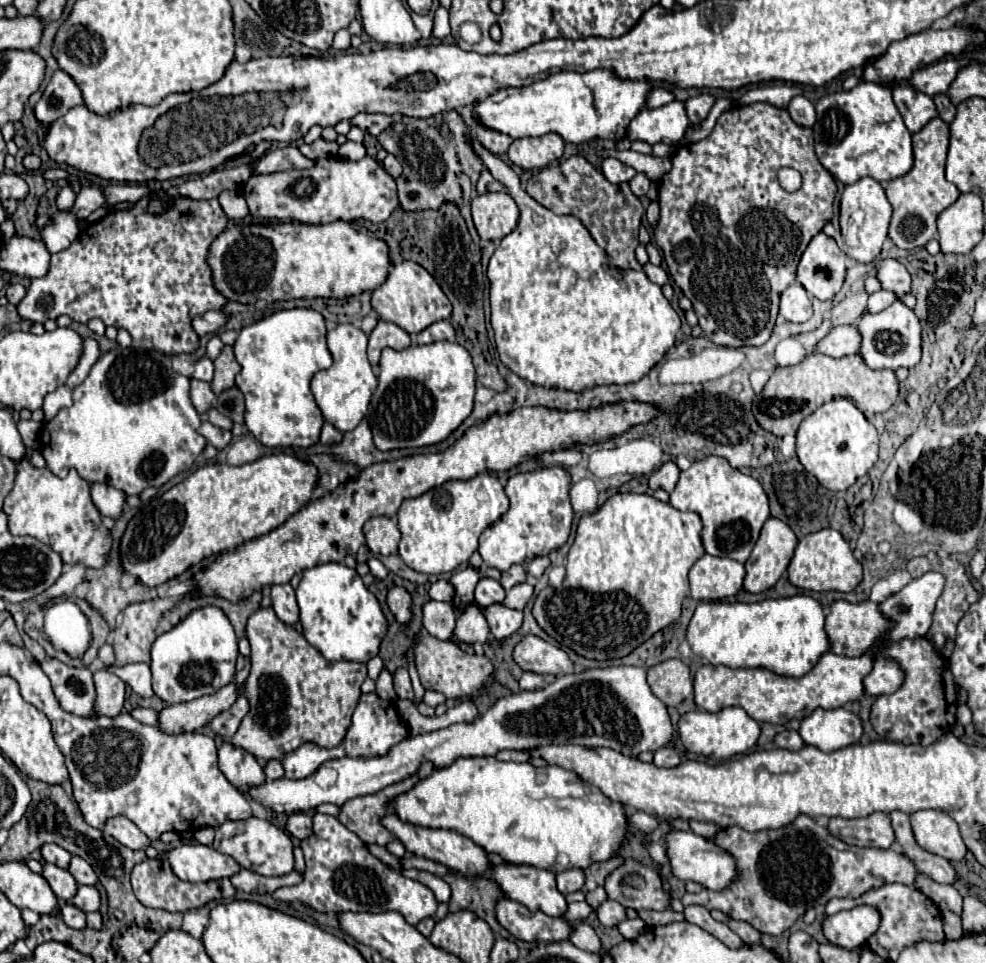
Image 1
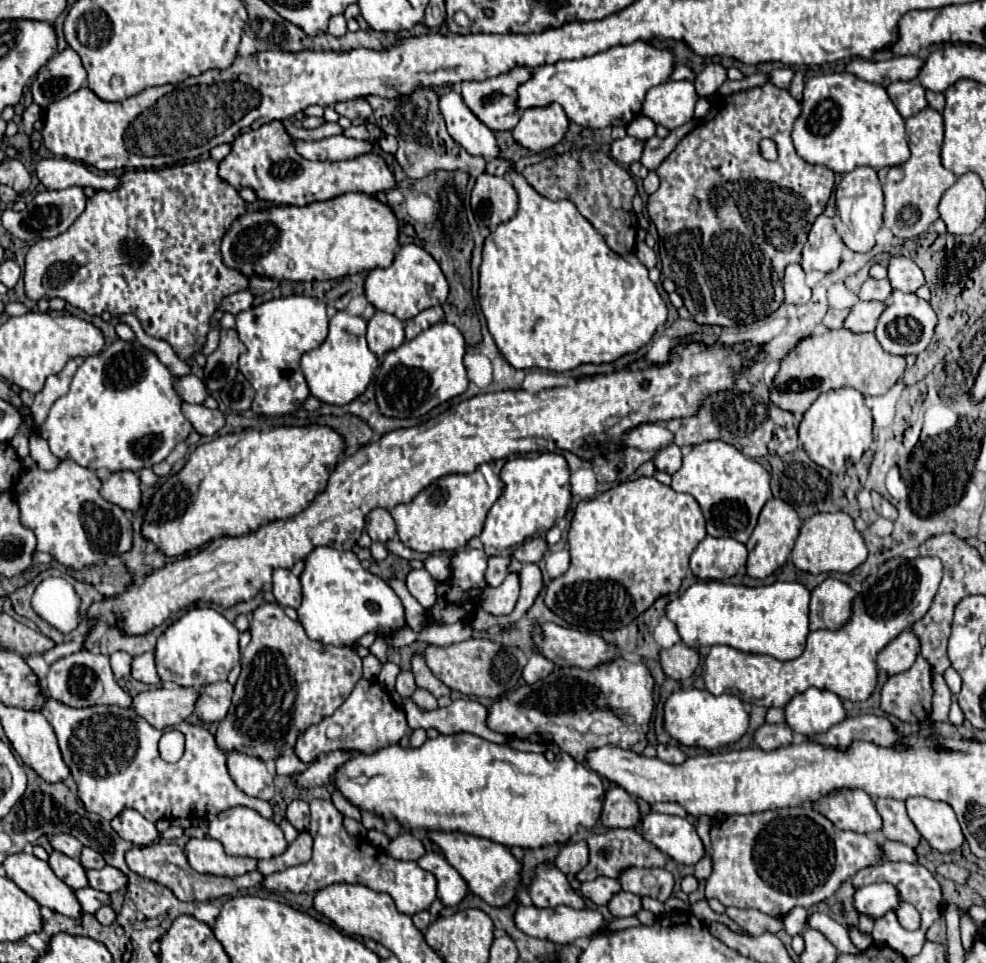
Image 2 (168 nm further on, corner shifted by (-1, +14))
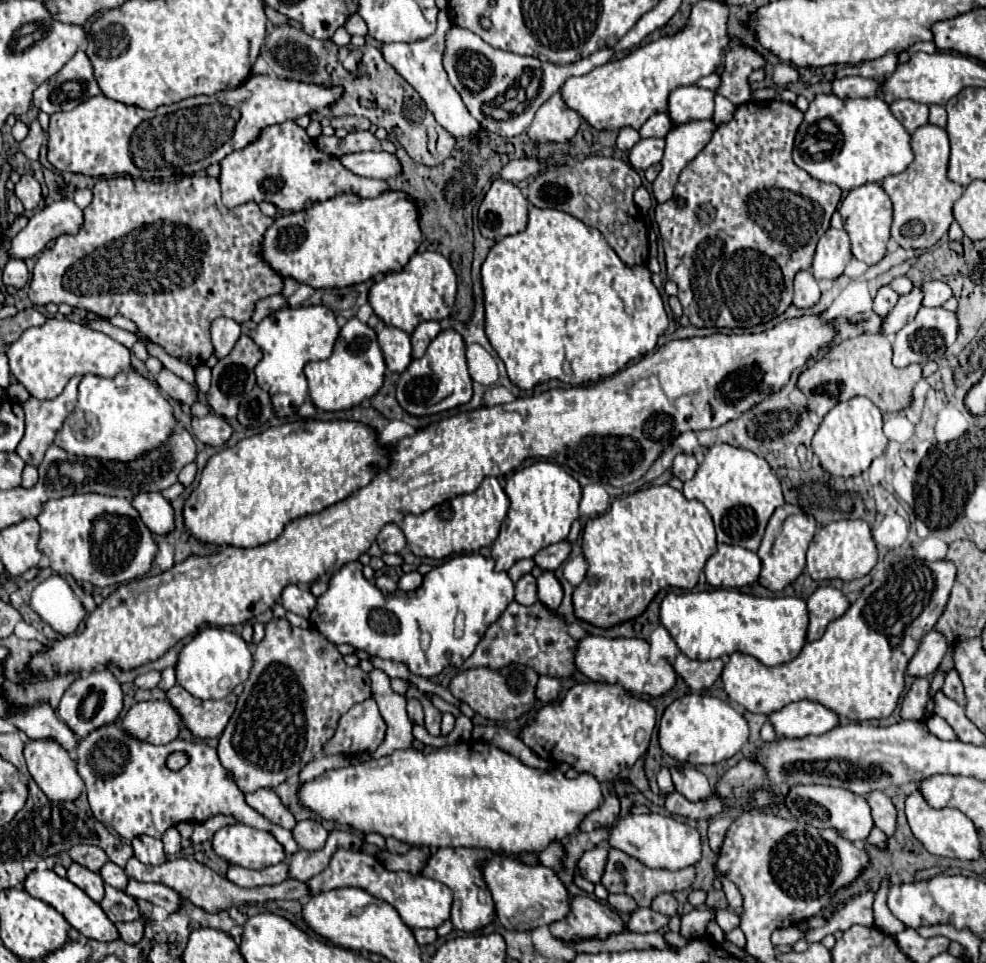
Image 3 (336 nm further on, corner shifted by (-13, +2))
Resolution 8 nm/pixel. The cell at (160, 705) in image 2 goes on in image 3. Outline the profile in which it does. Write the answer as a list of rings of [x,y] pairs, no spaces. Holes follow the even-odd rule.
[[[168,700],[138,702],[122,718],[122,728],[126,732],[130,732],[134,738],[148,740],[150,744],[158,746],[158,744],[168,744],[168,742],[172,742],[172,740],[178,738],[178,734],[182,730],[182,716],[178,714],[178,710],[174,710],[174,706],[170,706]]]

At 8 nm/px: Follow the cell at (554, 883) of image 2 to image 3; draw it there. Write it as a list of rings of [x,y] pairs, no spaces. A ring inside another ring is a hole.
[[[570,896],[570,912],[562,920],[550,924],[550,932],[556,938],[606,938],[624,930],[620,916],[606,904],[588,896]]]

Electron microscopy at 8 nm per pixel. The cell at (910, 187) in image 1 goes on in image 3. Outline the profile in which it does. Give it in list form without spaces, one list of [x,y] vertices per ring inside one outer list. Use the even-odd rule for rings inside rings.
[[[926,124],[912,134],[912,150],[914,162],[898,176],[888,176],[882,180],[886,194],[894,204],[894,222],[892,222],[892,238],[902,248],[930,248],[934,246],[954,222],[952,206],[962,196],[964,188],[952,180],[948,180],[948,158],[950,158],[950,142],[944,128]]]

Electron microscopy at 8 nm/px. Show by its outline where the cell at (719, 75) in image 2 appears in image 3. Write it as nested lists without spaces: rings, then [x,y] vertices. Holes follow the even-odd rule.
[[[734,40],[732,50],[724,58],[724,72],[720,76],[720,86],[716,94],[728,98],[732,104],[740,106],[744,102],[750,102],[750,84],[748,84],[748,74],[756,68],[764,66],[764,60],[760,54],[756,54],[750,48],[740,46],[740,42]]]

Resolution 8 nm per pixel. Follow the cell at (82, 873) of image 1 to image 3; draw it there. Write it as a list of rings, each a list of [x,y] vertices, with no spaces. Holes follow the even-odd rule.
[[[106,862],[106,866],[102,866],[102,870],[100,870],[100,876],[108,886],[118,888],[118,890],[124,890],[128,884],[126,872],[120,866],[116,866],[114,862]]]

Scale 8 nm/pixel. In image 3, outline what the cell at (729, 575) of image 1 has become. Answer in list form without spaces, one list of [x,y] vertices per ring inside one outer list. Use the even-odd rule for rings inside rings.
[[[718,544],[716,554],[712,554],[706,562],[704,574],[706,574],[708,584],[714,586],[714,588],[740,588],[740,586],[746,586],[746,584],[754,584],[758,580],[760,558],[758,558],[758,554],[754,554],[746,548],[730,546],[730,544]]]

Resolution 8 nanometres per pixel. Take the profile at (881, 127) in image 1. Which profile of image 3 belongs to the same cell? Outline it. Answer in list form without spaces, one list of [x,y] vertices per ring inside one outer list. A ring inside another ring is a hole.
[[[818,94],[804,114],[794,142],[794,162],[820,182],[830,182],[842,190],[858,188],[866,182],[882,182],[886,176],[904,172],[914,160],[910,134],[894,118],[882,98],[838,98]]]

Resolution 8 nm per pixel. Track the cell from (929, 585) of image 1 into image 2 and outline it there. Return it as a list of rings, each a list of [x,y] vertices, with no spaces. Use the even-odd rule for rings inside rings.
[[[918,556],[912,560],[892,558],[862,582],[862,592],[852,600],[848,622],[838,630],[822,628],[810,632],[804,652],[794,660],[780,662],[764,654],[746,654],[730,646],[712,646],[706,656],[706,690],[716,696],[734,692],[744,704],[766,708],[782,708],[794,694],[810,686],[830,690],[842,700],[866,700],[878,682],[878,652],[926,614],[942,576],[942,562],[936,556]]]

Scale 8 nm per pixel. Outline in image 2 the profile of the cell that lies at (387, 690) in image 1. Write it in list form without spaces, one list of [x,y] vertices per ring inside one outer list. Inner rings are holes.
[[[376,638],[374,644],[372,644],[368,650],[370,650],[382,664],[388,660],[388,646],[386,646],[386,642],[384,642],[382,638]]]

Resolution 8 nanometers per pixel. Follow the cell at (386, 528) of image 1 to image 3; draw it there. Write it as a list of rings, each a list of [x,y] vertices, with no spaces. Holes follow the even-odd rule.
[[[386,524],[378,534],[378,546],[386,554],[398,554],[406,546],[404,532],[396,524]]]

